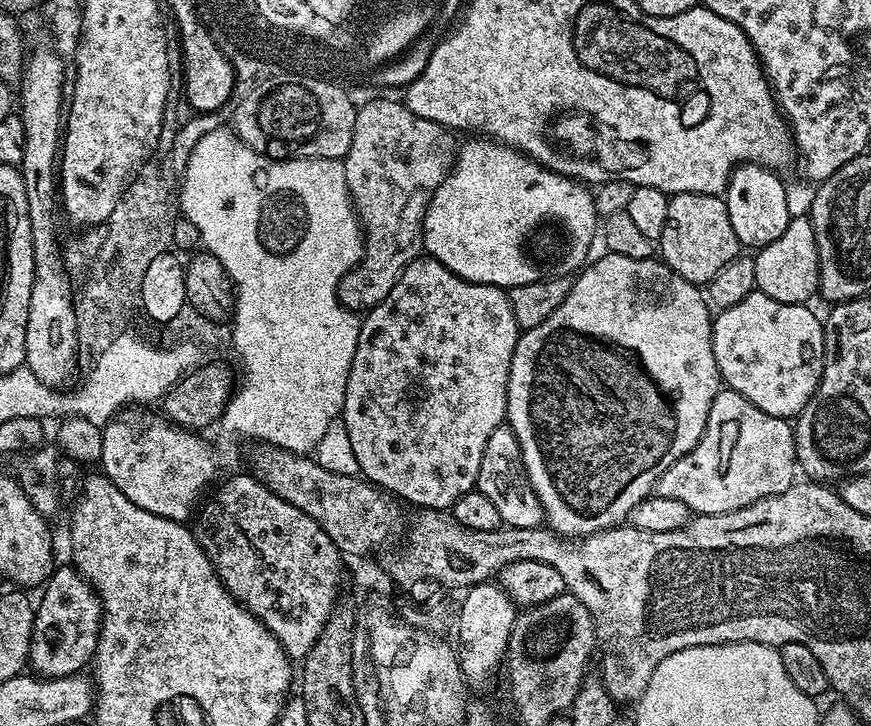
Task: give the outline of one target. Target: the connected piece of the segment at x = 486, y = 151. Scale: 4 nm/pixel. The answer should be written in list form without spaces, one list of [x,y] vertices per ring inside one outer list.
[[[491,138],[465,140],[468,141],[461,148],[459,145],[454,163],[438,186],[424,215],[423,251],[433,260],[442,262],[454,275],[463,280],[475,284],[493,284],[495,288],[505,290],[526,286],[528,283],[539,281],[542,274],[528,261],[528,256],[524,253],[524,243],[527,242],[528,235],[530,240],[533,233],[551,225],[548,223],[554,220],[564,227],[563,235],[569,236],[569,240],[566,240],[568,257],[564,260],[565,266],[569,268],[567,271],[572,274],[579,273],[589,263],[593,255],[592,239],[595,236],[597,239],[598,236],[596,197],[593,189],[579,180],[572,180],[569,176],[542,167],[536,160],[531,160],[516,148],[509,148],[507,144]]]

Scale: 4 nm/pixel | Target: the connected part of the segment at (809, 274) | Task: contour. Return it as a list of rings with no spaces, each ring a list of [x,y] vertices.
[[[793,215],[785,232],[770,246],[759,249],[754,256],[756,291],[783,304],[807,305],[820,286],[820,255],[814,238],[814,226],[807,215]]]

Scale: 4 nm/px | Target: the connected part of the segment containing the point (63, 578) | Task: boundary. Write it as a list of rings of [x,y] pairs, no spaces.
[[[74,566],[57,567],[43,585],[44,593],[40,596],[40,604],[35,605],[36,617],[30,638],[30,654],[28,664],[35,675],[47,679],[75,676],[85,671],[84,667],[93,663],[98,638],[100,637],[100,619],[104,616],[104,608],[100,605],[100,596],[92,588],[92,583]]]

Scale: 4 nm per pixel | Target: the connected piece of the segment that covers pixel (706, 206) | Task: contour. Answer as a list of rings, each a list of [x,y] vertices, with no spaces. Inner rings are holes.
[[[677,192],[668,201],[666,230],[658,241],[658,256],[686,282],[697,286],[708,281],[735,256],[741,255],[742,245],[734,226],[730,226],[728,201],[723,195],[711,196],[697,192]]]

